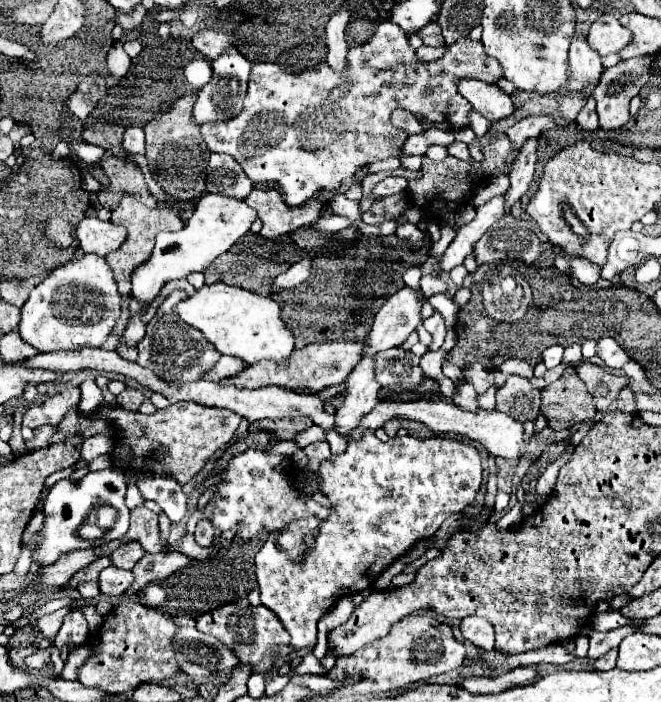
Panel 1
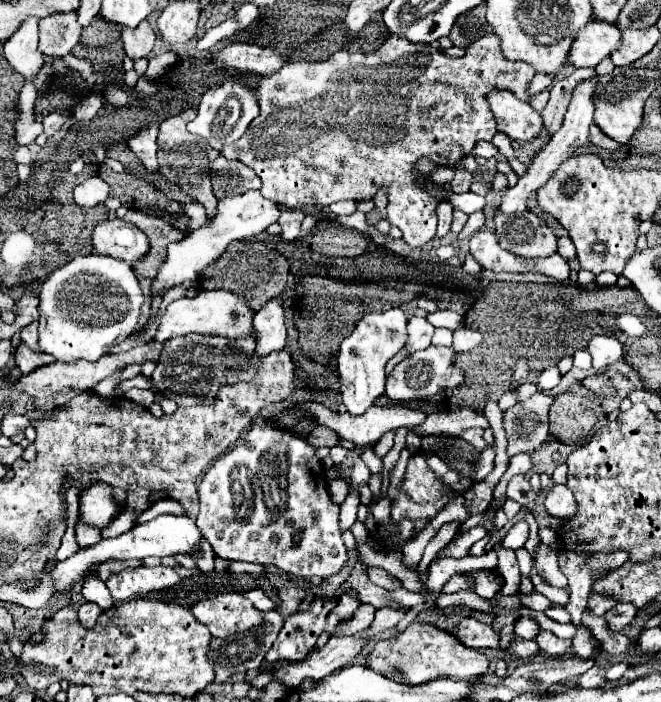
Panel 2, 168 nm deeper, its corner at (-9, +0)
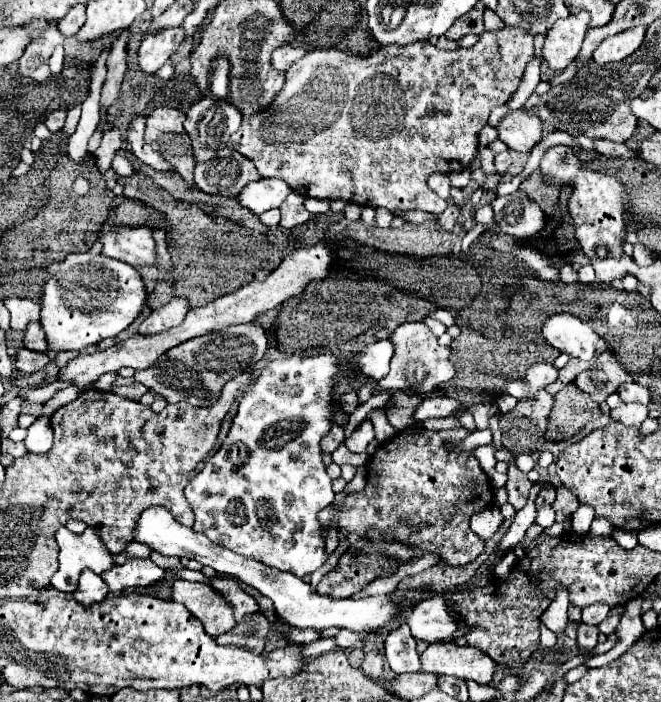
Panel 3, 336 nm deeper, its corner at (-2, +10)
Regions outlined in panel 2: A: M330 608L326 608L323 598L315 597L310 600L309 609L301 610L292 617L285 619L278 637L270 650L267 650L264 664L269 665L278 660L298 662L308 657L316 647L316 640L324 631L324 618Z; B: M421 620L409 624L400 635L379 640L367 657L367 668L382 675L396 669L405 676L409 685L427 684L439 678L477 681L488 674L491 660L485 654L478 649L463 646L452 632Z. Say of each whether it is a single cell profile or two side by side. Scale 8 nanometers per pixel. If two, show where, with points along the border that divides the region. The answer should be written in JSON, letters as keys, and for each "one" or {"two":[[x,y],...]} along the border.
{"A":"one","B":"one"}

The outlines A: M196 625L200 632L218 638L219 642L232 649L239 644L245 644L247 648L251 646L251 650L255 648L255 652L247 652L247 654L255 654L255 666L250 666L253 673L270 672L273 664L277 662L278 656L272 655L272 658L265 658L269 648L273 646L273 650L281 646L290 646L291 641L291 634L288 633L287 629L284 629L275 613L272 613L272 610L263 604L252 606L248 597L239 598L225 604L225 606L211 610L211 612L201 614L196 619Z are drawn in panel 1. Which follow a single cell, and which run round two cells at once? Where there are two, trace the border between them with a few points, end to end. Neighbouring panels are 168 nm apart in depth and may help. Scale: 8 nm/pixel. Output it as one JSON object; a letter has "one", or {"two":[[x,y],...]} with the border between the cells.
{"A":"one"}

